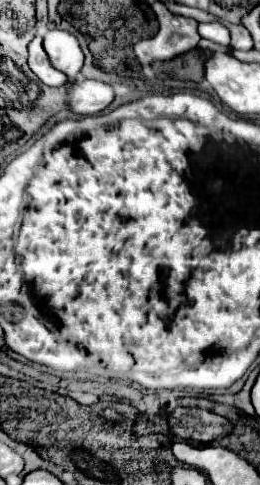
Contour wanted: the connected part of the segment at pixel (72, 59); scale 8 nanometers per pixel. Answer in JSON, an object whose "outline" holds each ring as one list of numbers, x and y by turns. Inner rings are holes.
{"outline":[[50,29,44,35,44,51,50,63,62,71,68,79,74,79,84,63,84,53,78,45,78,39,62,29]]}

